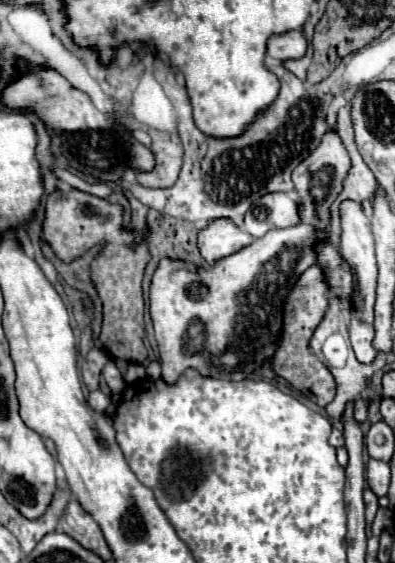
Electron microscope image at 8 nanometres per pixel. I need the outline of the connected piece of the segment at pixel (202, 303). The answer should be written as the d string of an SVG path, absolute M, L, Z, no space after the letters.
M325 132L321 144L293 170L293 184L301 198L301 220L297 226L269 230L263 238L257 238L247 248L221 258L213 268L189 268L191 264L161 260L151 282L151 318L155 326L155 338L159 344L163 380L175 384L187 368L195 368L201 376L219 380L245 380L263 362L269 362L277 350L277 334L281 332L281 304L285 294L293 288L297 278L317 262L317 244L325 240L331 226L331 204L343 190L343 180L351 168L349 152L341 144L337 132Z

